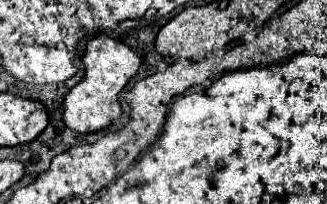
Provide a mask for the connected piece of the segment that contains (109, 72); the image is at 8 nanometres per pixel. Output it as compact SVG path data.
M101 33L87 43L87 51L81 63L85 65L85 77L67 93L63 103L63 121L73 131L95 133L107 129L115 119L123 115L123 109L119 105L119 93L123 91L127 81L139 71L141 55L135 53L129 45Z

